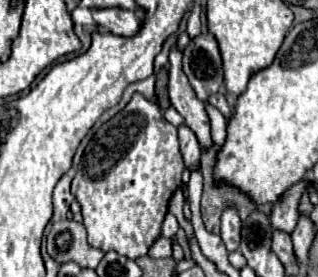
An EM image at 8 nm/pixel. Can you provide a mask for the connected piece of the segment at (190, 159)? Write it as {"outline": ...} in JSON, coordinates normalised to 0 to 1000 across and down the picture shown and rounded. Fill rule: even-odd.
{"outline":[[[563,455],[563,520],[569,520],[569,556],[582,578],[588,606],[607,606],[626,592],[632,549],[626,549],[626,513],[619,491],[607,484],[607,469],[594,455]]]}

